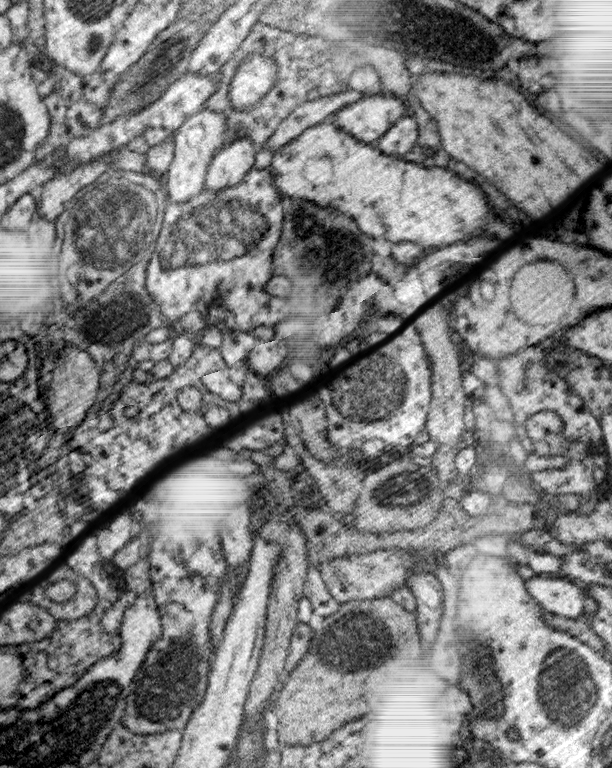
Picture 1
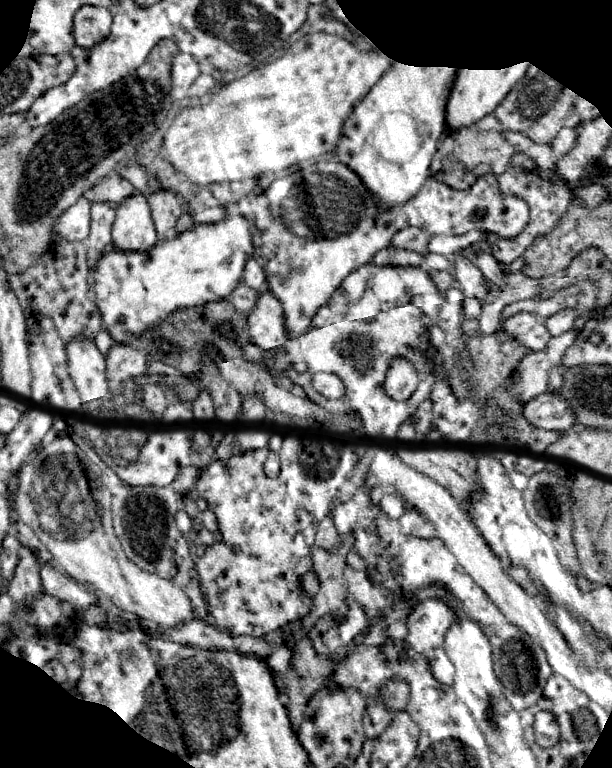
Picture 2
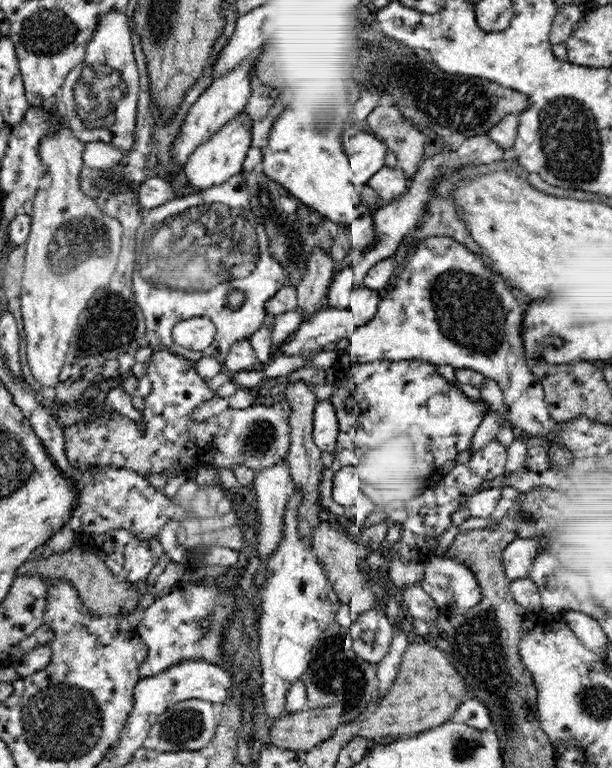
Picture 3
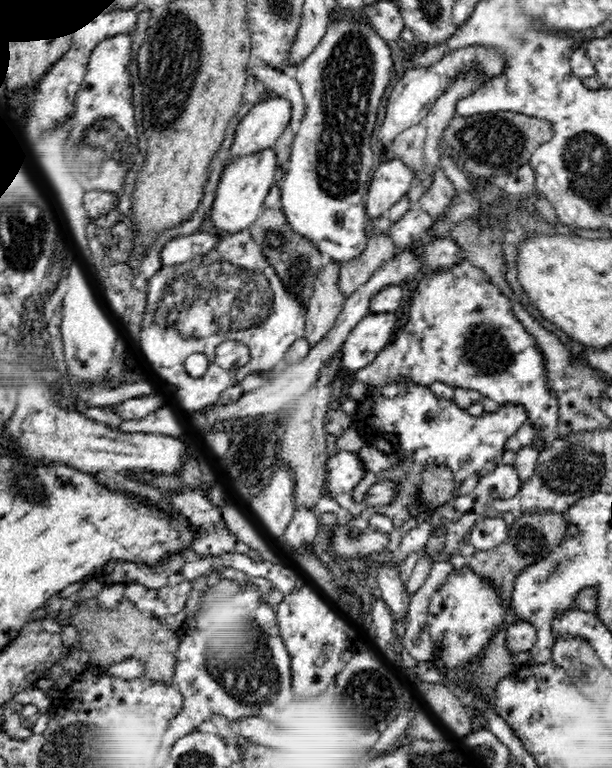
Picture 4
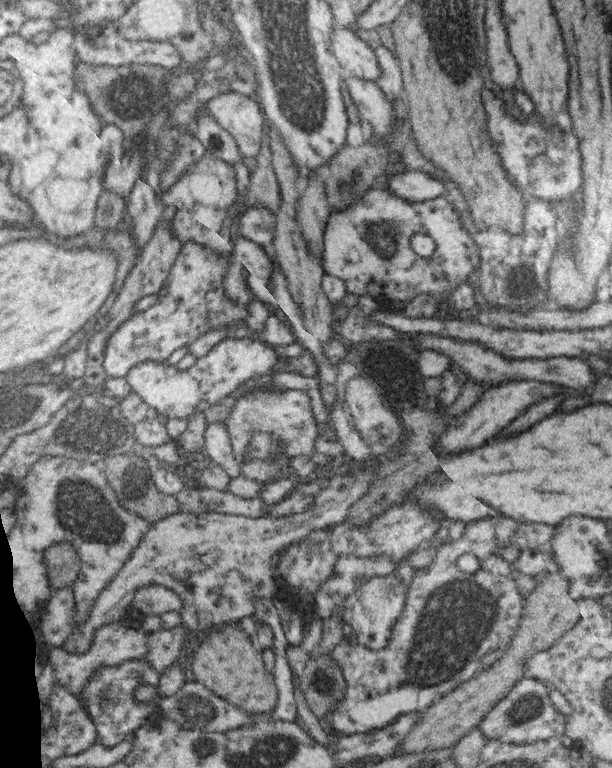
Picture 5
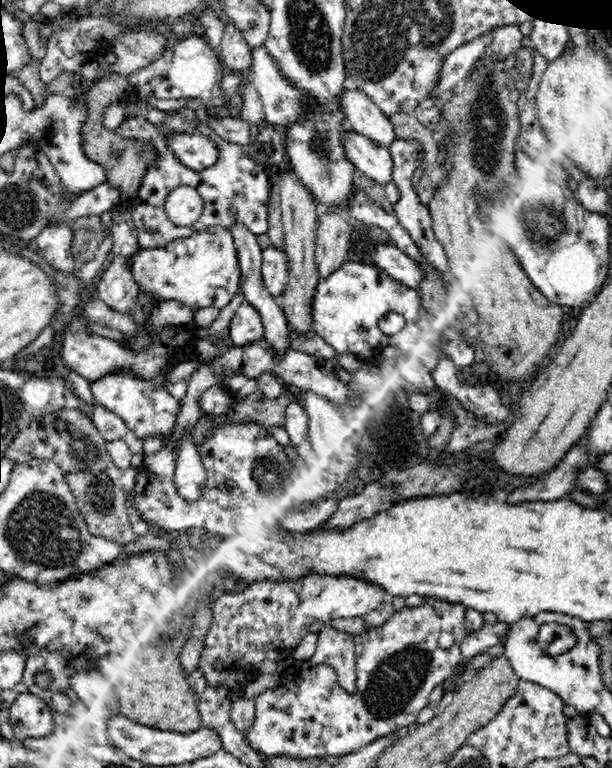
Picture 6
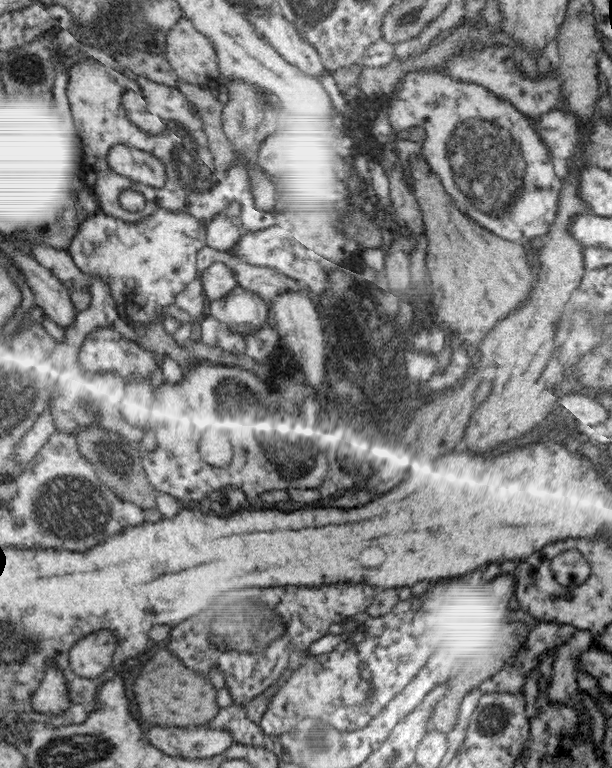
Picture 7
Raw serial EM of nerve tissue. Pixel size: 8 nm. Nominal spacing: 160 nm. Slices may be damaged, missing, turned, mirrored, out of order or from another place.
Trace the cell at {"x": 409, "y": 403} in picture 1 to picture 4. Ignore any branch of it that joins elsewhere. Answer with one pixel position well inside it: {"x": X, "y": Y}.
{"x": 406, "y": 421}

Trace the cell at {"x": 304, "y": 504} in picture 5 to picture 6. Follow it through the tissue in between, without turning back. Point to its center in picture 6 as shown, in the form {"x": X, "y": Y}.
{"x": 302, "y": 522}

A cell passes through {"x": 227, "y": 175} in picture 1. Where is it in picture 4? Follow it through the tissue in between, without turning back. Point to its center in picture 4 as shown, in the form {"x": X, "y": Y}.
{"x": 239, "y": 199}

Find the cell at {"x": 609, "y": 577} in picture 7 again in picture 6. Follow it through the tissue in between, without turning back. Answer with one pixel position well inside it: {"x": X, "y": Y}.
{"x": 576, "y": 675}

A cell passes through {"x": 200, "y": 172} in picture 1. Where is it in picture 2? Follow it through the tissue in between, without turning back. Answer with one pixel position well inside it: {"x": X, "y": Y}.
{"x": 53, "y": 393}

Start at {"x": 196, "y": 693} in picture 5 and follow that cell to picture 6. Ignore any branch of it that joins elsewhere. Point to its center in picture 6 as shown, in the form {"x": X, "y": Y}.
{"x": 156, "y": 748}

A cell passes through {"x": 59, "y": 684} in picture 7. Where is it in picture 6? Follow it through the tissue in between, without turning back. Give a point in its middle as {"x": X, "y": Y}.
{"x": 8, "y": 671}

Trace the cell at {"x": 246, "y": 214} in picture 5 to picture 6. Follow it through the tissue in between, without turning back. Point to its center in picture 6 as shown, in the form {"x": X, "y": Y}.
{"x": 274, "y": 268}

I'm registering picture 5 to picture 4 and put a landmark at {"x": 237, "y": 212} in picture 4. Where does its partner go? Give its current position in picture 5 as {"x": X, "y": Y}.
{"x": 396, "y": 150}

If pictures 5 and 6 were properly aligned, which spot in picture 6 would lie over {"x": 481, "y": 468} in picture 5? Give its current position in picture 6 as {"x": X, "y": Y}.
{"x": 459, "y": 548}

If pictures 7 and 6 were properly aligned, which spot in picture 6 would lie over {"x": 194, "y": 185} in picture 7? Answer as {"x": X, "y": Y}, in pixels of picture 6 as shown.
{"x": 223, "y": 222}

